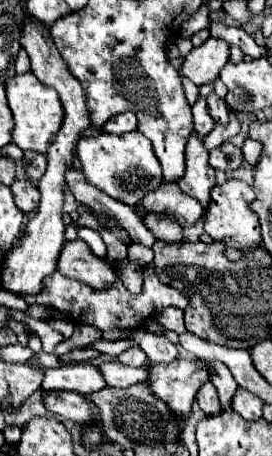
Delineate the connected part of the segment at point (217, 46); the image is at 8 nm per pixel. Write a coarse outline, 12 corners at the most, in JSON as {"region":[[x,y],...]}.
{"region":[[207,39],[183,59],[179,73],[197,87],[213,83],[229,47]]}

